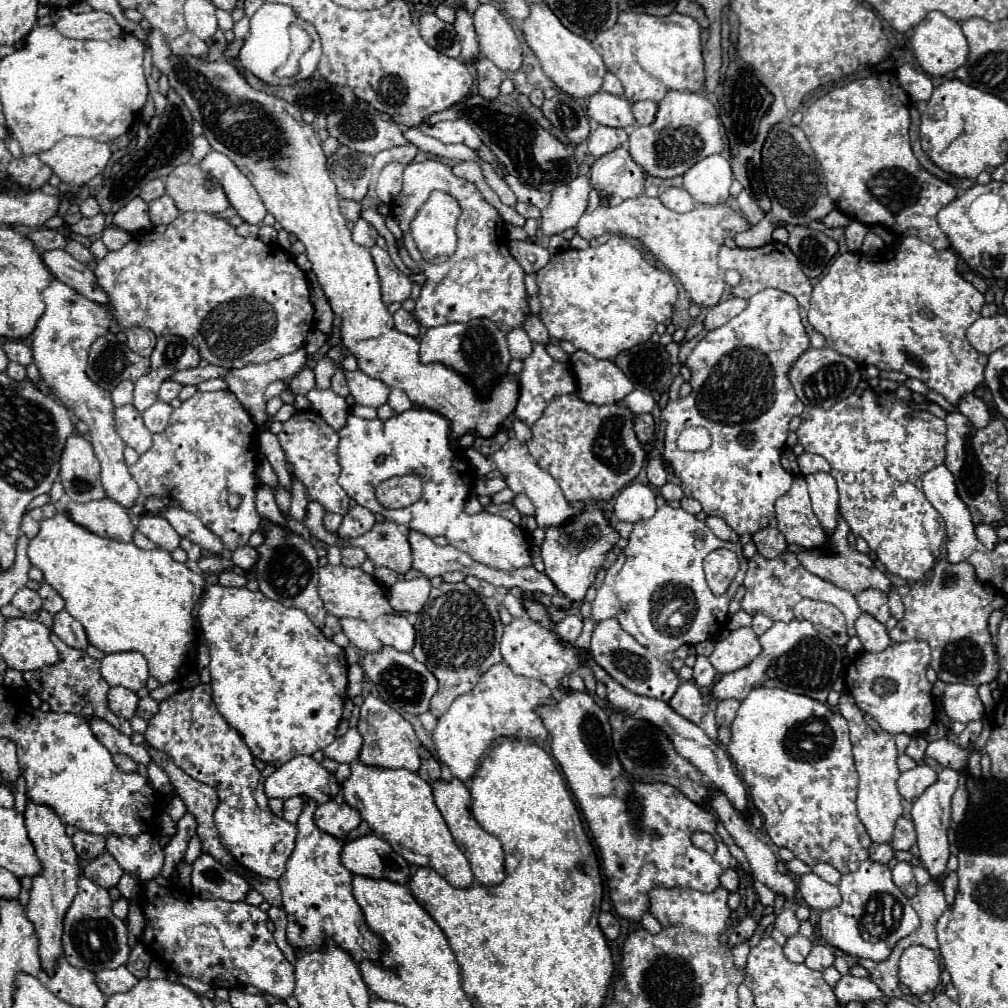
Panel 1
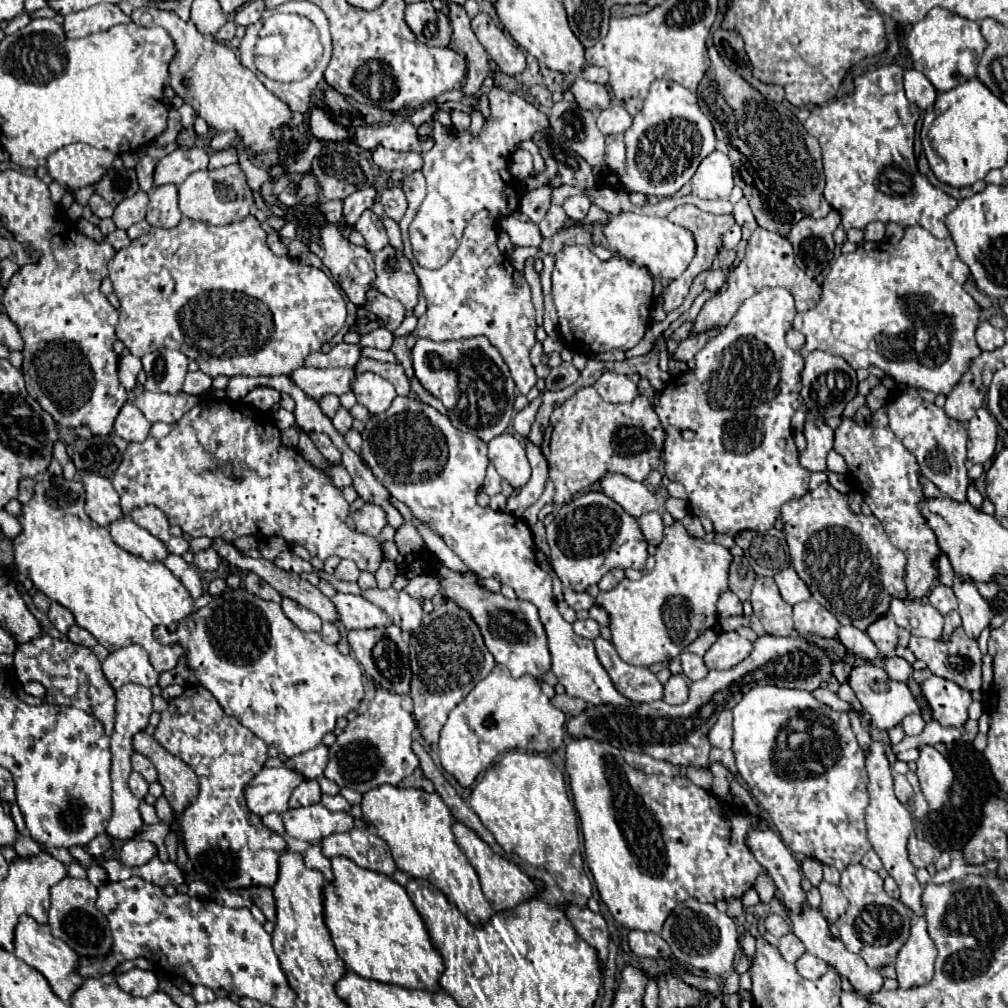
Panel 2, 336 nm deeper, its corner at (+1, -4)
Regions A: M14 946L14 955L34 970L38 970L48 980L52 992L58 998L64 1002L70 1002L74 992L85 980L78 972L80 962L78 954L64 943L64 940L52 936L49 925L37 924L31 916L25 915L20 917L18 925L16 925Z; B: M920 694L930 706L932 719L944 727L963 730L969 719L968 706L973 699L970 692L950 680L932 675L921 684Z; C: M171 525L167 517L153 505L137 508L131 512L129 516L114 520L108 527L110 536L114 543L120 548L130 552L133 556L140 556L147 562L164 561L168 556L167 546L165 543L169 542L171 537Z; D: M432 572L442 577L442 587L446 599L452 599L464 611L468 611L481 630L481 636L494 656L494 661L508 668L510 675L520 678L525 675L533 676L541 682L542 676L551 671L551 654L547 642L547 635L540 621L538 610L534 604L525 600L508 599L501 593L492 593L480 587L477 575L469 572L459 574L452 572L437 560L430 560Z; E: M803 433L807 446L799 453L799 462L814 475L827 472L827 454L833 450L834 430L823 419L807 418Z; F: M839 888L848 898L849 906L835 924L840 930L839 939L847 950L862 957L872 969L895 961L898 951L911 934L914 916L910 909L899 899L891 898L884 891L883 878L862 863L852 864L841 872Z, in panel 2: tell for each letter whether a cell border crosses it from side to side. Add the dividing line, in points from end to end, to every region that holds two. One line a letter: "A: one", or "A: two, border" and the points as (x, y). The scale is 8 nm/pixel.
A: one
B: one
C: two, border (130, 516), (135, 523), (165, 542)
D: one
E: one
F: one

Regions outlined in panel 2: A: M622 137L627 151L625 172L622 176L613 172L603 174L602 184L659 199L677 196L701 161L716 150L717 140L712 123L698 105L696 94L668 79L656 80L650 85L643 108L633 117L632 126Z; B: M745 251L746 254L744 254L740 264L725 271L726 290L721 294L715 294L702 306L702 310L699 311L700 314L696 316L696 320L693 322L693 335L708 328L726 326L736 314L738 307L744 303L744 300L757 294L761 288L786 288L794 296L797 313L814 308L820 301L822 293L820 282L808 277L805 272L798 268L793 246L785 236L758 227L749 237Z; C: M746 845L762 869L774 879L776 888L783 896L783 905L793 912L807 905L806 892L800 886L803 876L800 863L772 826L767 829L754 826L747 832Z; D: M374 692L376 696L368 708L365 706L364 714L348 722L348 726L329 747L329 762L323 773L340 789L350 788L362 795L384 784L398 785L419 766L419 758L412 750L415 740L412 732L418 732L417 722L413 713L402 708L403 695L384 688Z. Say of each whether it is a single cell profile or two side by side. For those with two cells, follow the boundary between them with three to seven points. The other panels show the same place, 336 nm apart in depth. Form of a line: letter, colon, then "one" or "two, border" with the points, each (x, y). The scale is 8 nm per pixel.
A: one
B: one
C: one
D: one

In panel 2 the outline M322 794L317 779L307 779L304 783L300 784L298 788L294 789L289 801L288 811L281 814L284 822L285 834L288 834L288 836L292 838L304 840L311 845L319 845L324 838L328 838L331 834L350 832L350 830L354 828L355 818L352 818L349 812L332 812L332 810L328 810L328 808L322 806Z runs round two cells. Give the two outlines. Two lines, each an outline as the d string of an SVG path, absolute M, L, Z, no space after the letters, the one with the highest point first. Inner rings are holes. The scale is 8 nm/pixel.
M317 779L305 780L298 788L294 789L289 801L289 809L301 808L312 804L321 803L322 791Z
M322 803L288 809L281 814L285 834L311 845L319 845L324 838L337 832L350 832L354 819L349 812L328 810Z

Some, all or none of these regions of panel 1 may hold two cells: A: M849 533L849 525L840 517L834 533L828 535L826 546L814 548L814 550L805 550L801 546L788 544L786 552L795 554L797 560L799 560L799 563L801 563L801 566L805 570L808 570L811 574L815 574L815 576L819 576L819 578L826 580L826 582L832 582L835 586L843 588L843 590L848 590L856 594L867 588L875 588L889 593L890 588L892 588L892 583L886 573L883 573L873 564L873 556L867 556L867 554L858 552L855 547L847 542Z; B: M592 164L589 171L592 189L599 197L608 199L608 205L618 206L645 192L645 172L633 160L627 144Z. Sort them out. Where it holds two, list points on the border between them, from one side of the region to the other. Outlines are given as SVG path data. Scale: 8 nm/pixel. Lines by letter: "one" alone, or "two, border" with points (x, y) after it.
A: one
B: one

